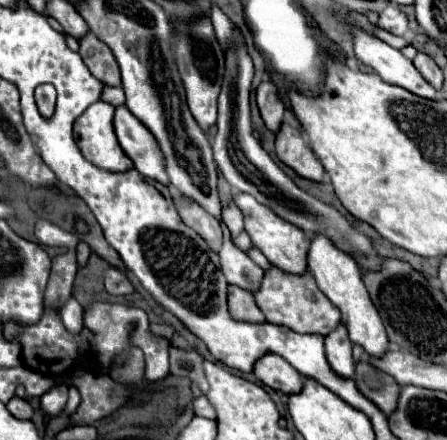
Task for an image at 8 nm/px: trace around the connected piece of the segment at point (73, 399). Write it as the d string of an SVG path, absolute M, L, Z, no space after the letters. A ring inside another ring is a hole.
M72 386L72 388L70 388L70 392L68 392L68 402L66 402L66 406L64 406L64 410L62 410L62 412L64 412L64 414L68 414L68 416L72 416L72 414L78 410L80 400L82 400L82 398L80 398L80 392Z

